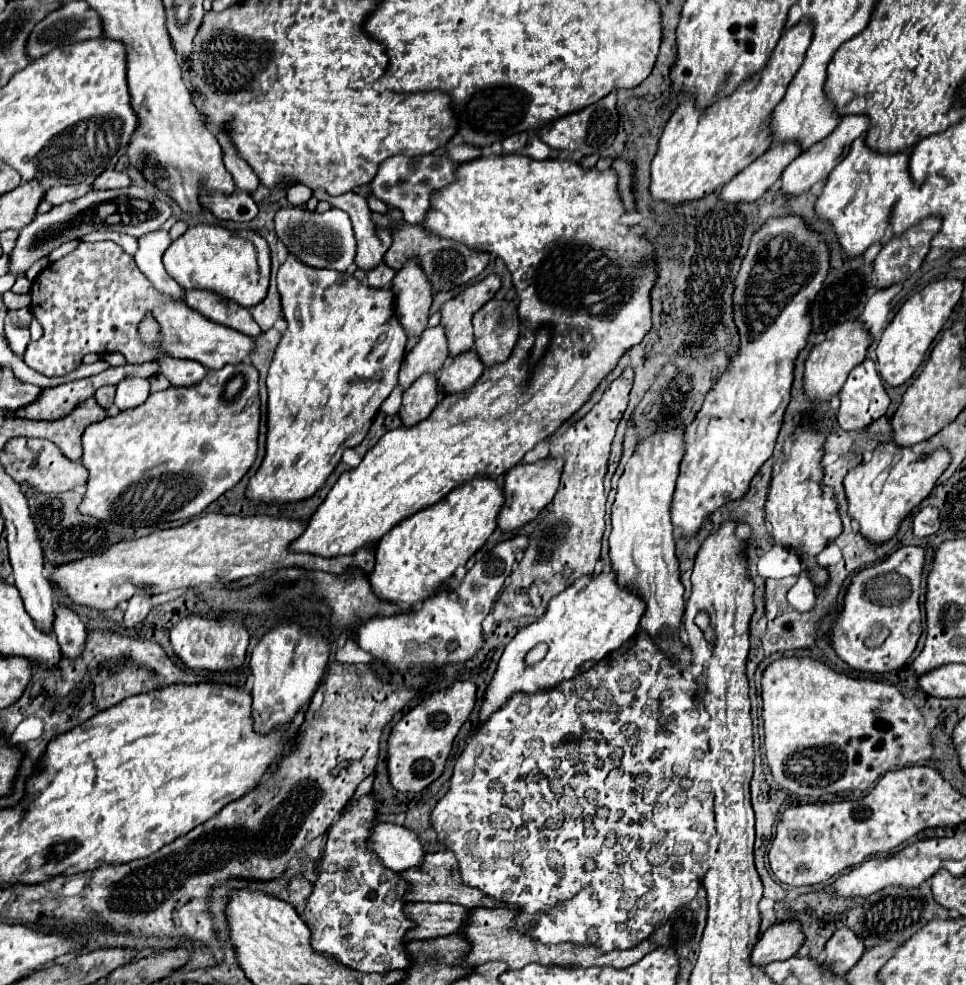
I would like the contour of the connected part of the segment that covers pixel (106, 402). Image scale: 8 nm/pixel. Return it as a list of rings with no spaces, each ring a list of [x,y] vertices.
[[[107,385],[107,387],[97,389],[95,401],[97,401],[103,409],[113,411],[113,409],[115,409],[115,403],[113,403],[113,401],[115,401],[115,387],[113,387],[113,385]]]

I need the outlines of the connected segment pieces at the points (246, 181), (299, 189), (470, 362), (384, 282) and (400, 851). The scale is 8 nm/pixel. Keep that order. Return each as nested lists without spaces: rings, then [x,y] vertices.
[[[219,133],[217,139],[219,139],[219,143],[221,143],[223,151],[225,151],[223,161],[225,161],[227,171],[233,175],[237,189],[241,189],[241,191],[245,191],[245,193],[253,193],[253,191],[259,187],[257,175],[255,175],[253,169],[249,169],[249,165],[235,153],[235,149],[233,149],[233,145],[229,143],[229,137],[227,137],[225,133]]]
[[[293,185],[293,187],[289,187],[289,191],[287,191],[287,201],[289,201],[291,205],[297,205],[297,207],[299,207],[299,205],[305,205],[311,195],[313,195],[313,193],[311,193],[309,187],[305,187],[305,185]]]
[[[467,351],[463,355],[455,357],[449,363],[449,367],[445,367],[439,373],[437,385],[445,395],[461,393],[465,389],[471,389],[481,375],[483,375],[483,363],[475,355],[475,351]]]
[[[381,263],[367,273],[367,285],[373,289],[389,289],[393,277],[395,277],[395,271]]]
[[[375,823],[371,827],[367,847],[369,851],[377,853],[387,869],[395,873],[421,865],[421,859],[425,855],[417,835],[393,823]]]

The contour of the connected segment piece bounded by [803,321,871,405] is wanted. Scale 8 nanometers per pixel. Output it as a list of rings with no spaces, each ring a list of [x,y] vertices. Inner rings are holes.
[[[845,321],[843,325],[829,329],[827,339],[815,345],[805,361],[805,377],[803,377],[805,395],[809,395],[811,401],[817,401],[817,405],[831,401],[831,397],[841,391],[851,369],[865,359],[869,345],[871,345],[871,337],[859,321]]]

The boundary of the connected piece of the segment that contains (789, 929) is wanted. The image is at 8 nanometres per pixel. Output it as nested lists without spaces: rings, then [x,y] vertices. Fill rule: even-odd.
[[[797,921],[777,923],[769,927],[765,933],[761,933],[761,937],[757,939],[751,951],[751,963],[765,967],[767,963],[789,959],[799,951],[801,945],[803,945],[803,933]]]

